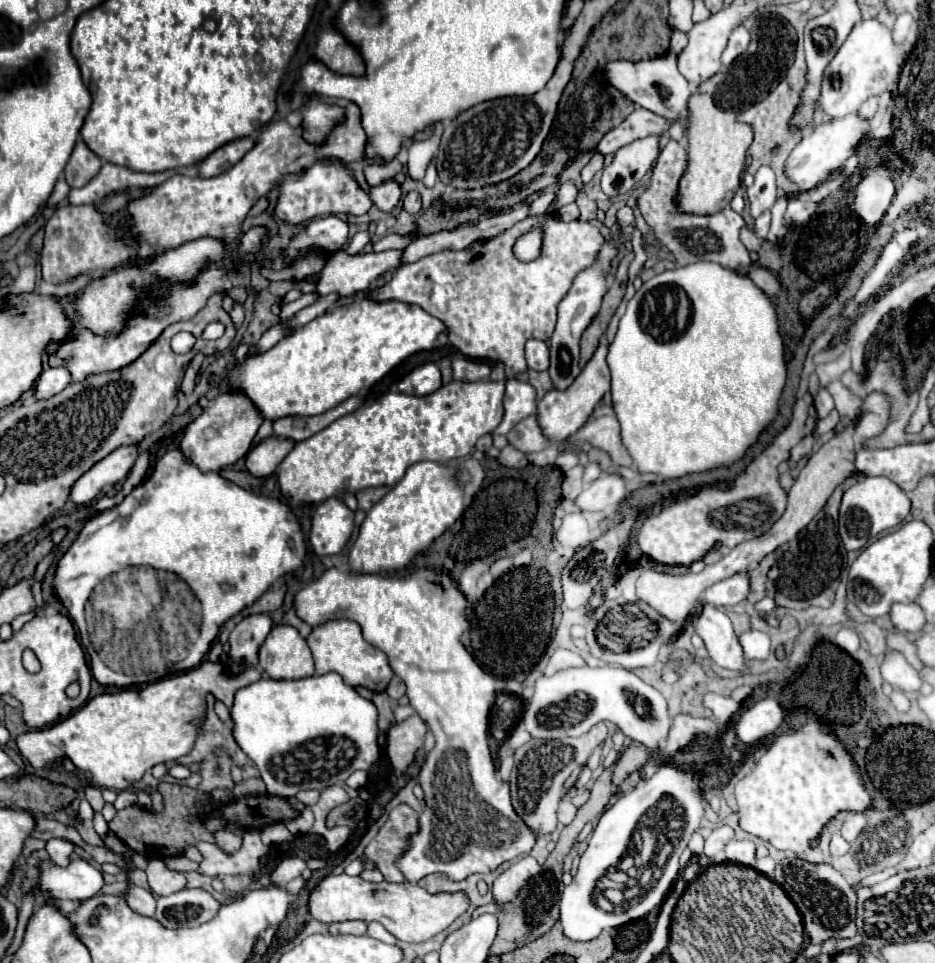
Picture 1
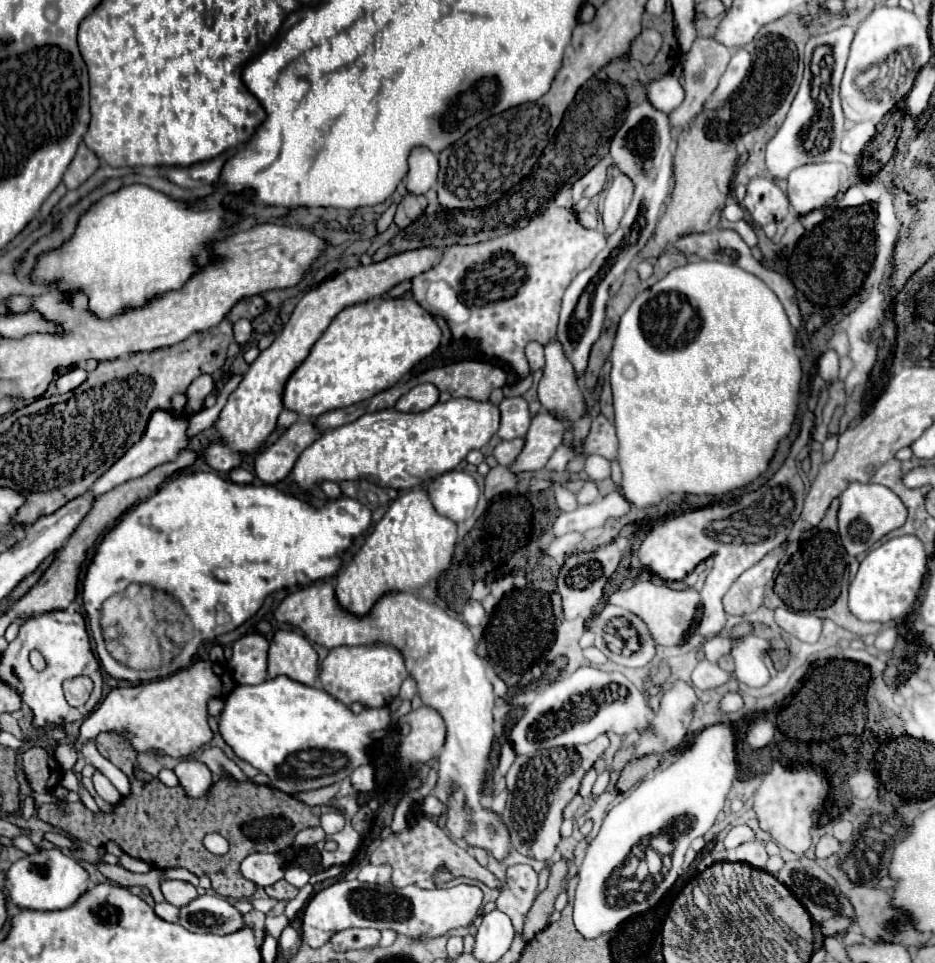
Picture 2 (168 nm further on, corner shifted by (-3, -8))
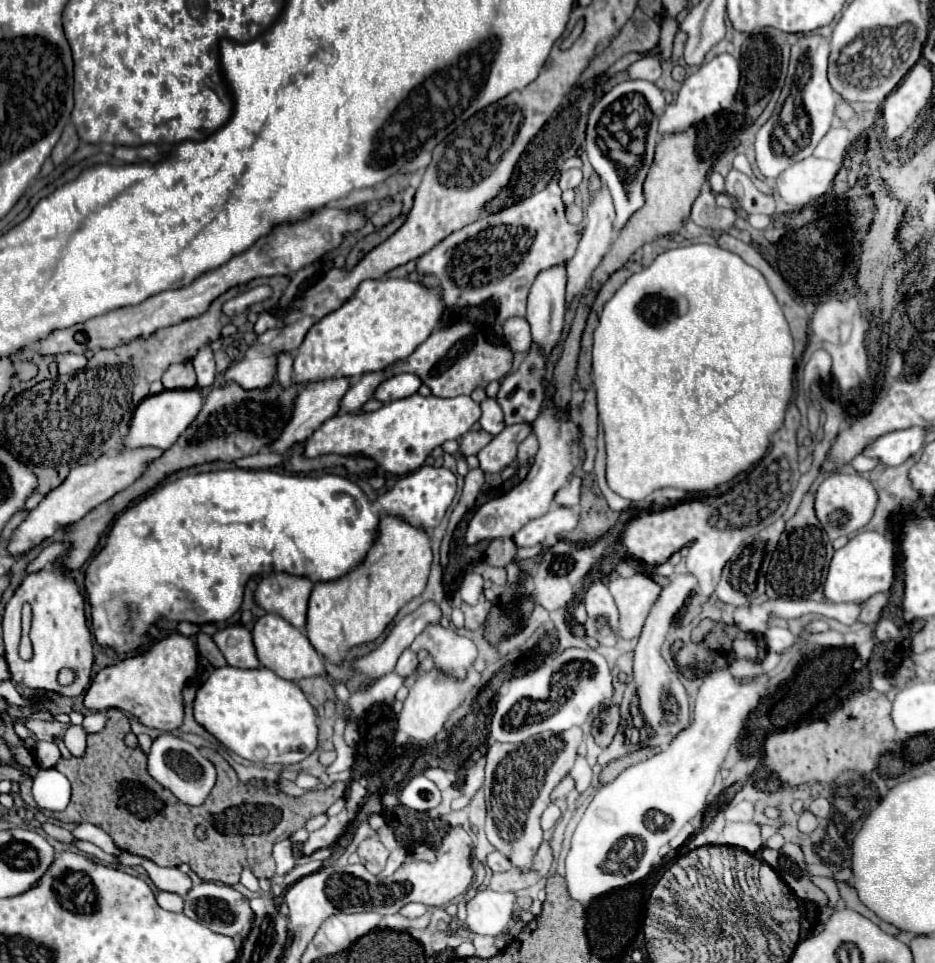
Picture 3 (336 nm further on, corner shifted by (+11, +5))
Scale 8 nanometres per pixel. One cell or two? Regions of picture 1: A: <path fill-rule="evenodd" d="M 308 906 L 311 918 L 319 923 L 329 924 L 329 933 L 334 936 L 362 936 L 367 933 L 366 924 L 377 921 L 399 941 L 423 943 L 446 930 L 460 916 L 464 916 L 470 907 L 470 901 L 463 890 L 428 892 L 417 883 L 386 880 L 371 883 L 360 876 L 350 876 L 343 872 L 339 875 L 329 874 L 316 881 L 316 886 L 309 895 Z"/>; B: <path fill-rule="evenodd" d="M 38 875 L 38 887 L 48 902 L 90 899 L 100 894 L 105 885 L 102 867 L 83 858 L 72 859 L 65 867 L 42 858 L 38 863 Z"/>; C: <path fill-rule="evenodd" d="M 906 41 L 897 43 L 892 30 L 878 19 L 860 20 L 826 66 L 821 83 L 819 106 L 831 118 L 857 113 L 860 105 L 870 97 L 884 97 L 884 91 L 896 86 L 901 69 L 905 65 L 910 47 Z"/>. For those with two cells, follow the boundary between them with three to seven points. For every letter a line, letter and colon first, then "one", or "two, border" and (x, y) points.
A: two, border (366, 923), (359, 919), (348, 919), (329, 924)
B: one
C: one

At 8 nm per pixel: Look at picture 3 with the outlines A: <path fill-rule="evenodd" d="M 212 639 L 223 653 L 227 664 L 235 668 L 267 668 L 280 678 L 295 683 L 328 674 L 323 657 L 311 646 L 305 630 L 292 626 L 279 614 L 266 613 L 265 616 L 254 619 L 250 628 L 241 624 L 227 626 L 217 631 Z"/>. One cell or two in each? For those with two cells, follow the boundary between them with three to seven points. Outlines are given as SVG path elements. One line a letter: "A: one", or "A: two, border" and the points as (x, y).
A: two, border (250, 627), (251, 639), (260, 666)

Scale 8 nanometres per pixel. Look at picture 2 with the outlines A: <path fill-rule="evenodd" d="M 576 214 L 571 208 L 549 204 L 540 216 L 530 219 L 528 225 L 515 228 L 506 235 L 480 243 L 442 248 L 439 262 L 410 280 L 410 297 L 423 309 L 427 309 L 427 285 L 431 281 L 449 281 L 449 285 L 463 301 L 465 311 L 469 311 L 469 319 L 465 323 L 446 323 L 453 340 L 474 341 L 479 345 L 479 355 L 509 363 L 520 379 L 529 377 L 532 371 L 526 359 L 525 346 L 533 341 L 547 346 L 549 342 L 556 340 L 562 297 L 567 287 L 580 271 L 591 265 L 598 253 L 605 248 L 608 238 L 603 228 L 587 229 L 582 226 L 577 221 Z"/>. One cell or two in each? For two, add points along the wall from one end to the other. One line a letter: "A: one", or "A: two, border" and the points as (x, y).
A: one

